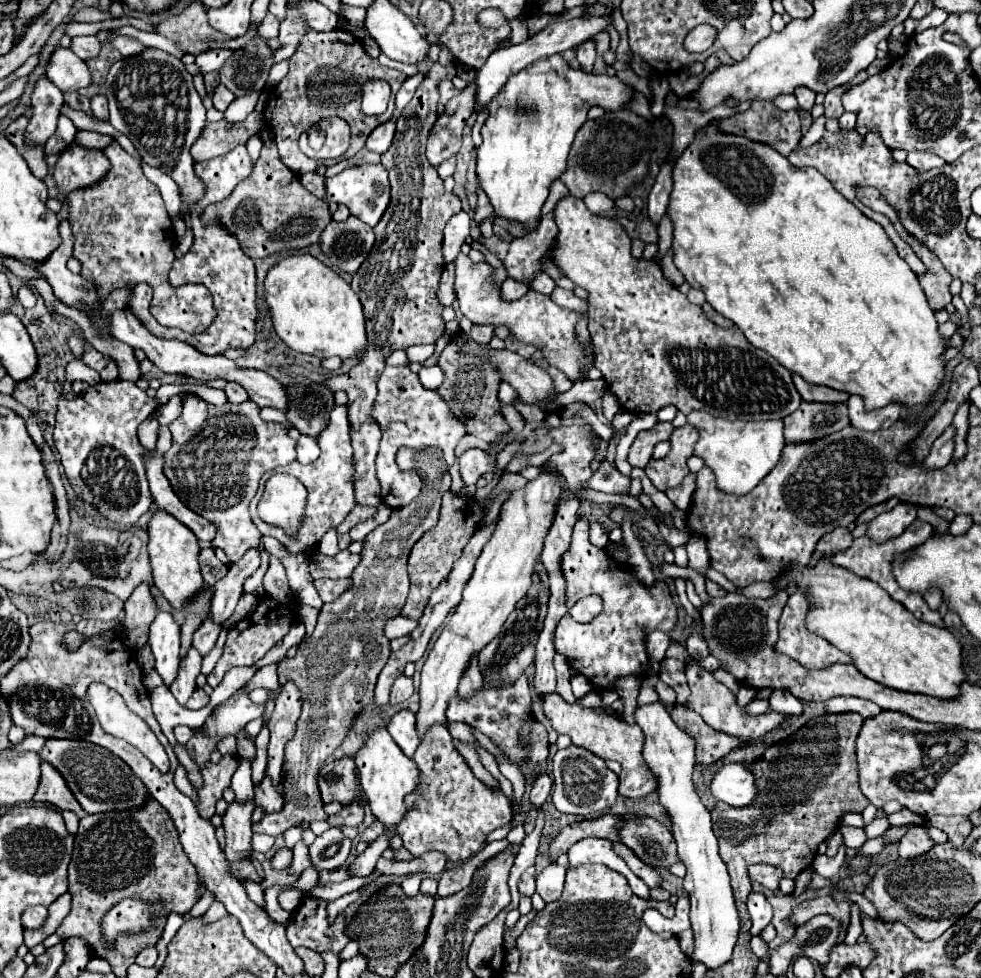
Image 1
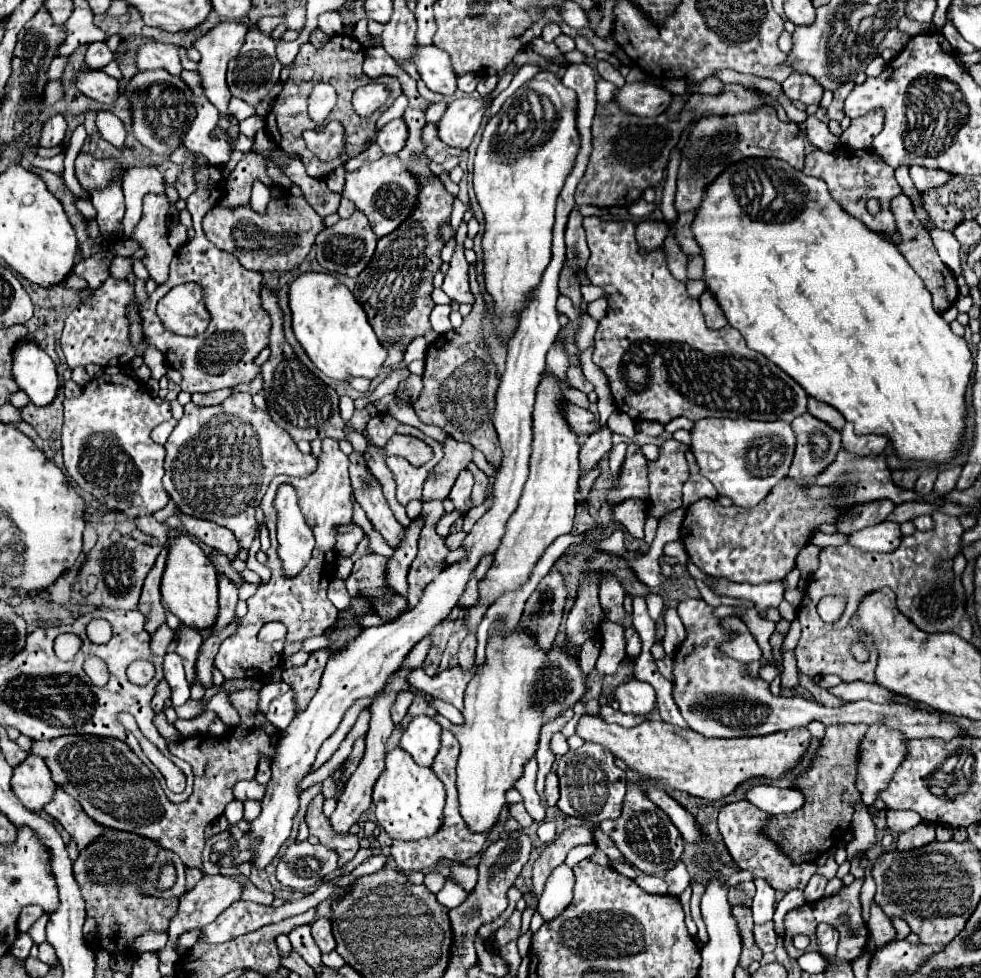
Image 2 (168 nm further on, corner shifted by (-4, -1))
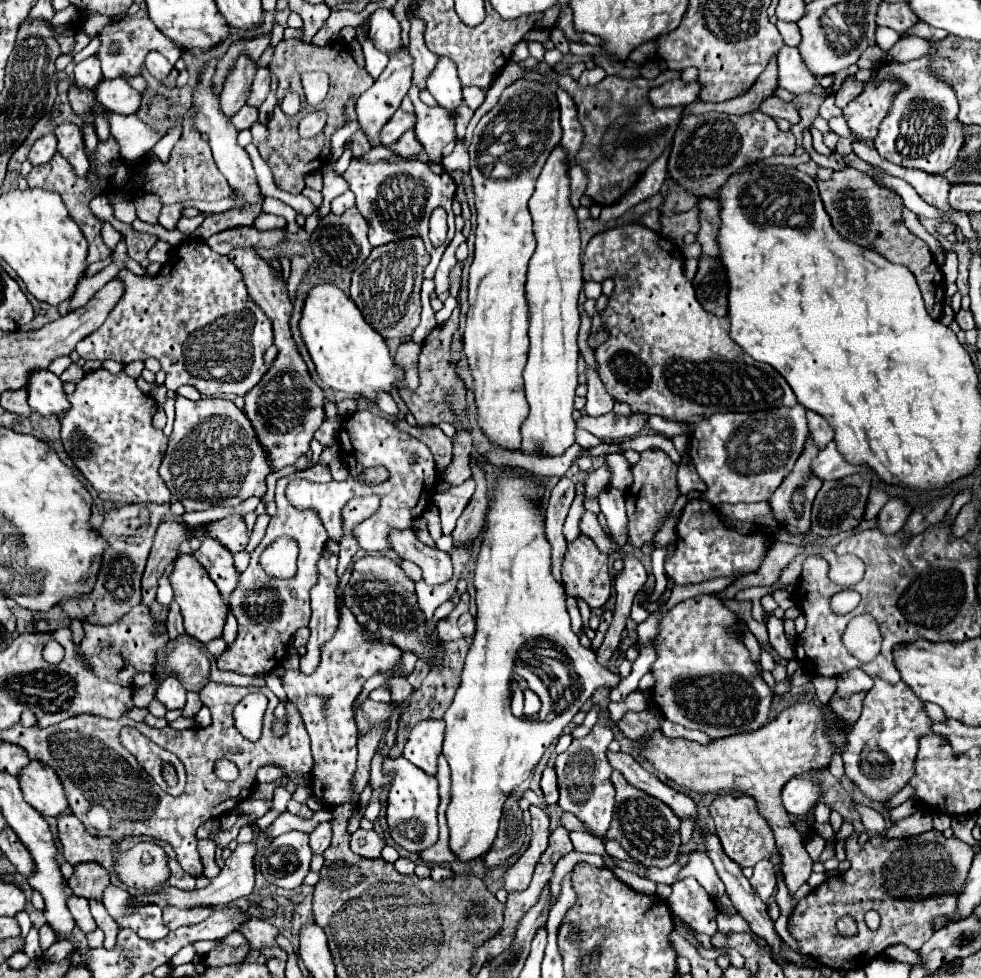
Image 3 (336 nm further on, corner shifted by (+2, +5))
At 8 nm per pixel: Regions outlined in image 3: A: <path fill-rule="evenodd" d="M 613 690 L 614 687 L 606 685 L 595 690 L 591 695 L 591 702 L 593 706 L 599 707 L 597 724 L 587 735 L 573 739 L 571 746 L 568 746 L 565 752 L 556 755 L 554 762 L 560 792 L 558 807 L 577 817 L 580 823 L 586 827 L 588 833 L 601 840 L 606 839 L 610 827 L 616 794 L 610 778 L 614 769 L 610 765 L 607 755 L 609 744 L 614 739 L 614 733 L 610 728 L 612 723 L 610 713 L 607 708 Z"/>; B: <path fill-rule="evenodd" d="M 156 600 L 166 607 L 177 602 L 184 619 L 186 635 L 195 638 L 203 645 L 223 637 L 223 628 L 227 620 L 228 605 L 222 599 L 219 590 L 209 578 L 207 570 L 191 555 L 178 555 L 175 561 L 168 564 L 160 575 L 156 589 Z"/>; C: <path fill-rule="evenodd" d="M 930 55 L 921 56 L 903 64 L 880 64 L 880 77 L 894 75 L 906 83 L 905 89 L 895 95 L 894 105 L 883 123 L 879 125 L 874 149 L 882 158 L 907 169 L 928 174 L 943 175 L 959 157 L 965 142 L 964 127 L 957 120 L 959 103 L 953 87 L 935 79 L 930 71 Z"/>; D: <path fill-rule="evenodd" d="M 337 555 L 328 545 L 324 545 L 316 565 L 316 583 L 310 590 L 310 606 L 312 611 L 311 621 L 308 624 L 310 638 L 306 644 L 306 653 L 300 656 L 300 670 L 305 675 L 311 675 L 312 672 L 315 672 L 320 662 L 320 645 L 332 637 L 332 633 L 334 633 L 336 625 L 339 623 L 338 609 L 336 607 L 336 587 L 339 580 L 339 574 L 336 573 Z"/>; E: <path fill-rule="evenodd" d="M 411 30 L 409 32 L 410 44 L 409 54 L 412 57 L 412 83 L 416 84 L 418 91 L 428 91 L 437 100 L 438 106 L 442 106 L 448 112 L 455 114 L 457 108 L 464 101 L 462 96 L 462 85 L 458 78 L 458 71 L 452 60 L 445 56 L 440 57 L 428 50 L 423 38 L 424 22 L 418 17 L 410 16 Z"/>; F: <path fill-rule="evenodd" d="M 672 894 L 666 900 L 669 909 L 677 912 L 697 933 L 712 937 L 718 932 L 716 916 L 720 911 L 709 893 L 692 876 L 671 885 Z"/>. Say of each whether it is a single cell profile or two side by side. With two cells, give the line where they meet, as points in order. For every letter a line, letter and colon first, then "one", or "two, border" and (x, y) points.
A: one
B: two, border (174, 561), (174, 568), (169, 574), (169, 583), (174, 600)
C: one
D: one
E: two, border (440, 57), (426, 79), (426, 90)
F: one

